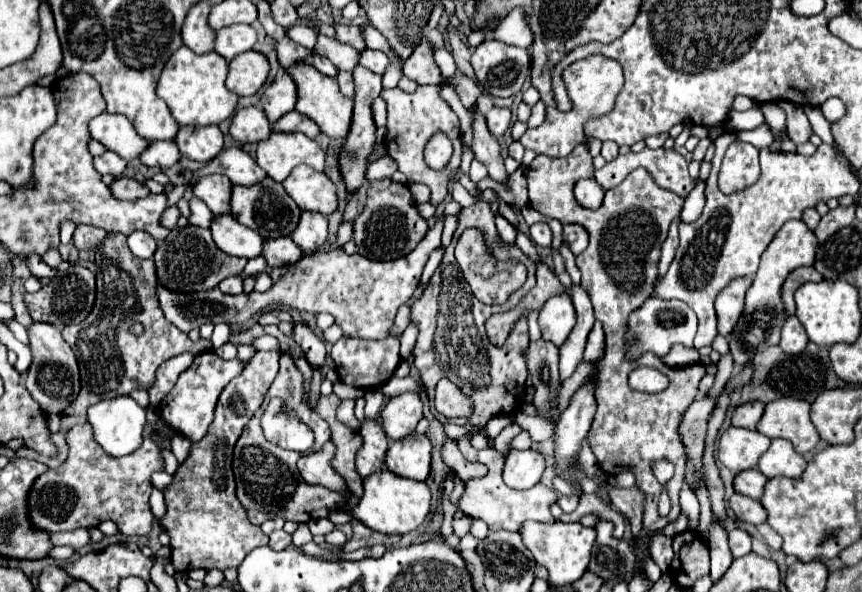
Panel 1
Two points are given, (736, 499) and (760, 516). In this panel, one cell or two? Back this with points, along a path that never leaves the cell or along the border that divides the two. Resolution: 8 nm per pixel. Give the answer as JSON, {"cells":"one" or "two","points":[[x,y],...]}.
{"cells":"one","points":[[748,503]]}

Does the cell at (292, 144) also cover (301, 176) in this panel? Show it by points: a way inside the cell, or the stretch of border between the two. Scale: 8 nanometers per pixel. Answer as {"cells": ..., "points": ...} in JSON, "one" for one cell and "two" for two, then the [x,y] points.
{"cells":"two","points":[[282,183],[299,166],[310,166],[316,171],[324,172]]}

